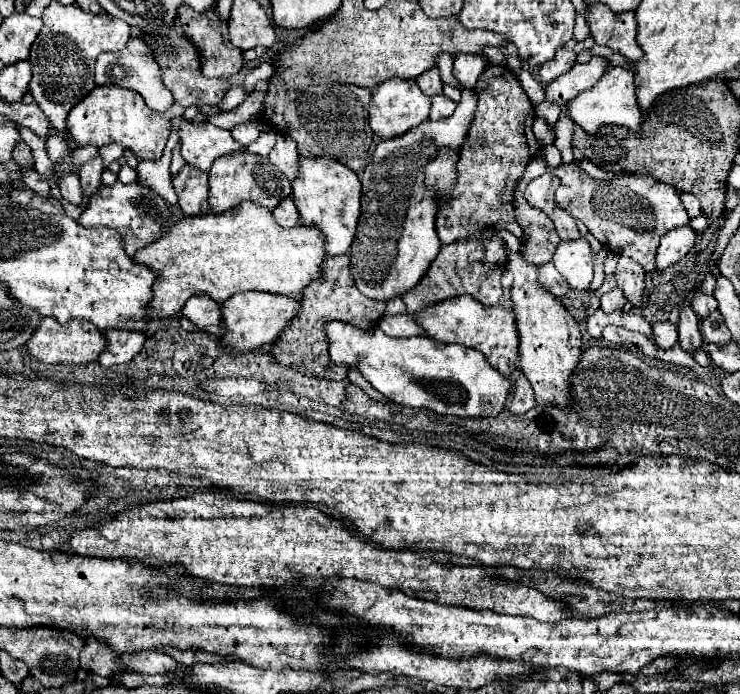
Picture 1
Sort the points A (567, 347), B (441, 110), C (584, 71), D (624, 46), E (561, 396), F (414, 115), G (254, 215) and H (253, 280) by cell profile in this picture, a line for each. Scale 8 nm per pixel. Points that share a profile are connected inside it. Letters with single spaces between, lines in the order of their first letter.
A E
B
C
D
F
G H

